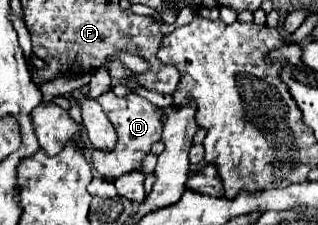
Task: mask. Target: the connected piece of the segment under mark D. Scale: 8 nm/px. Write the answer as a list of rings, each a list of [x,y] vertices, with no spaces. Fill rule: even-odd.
[[[111,90],[97,98],[97,102],[101,105],[103,111],[109,117],[109,121],[113,123],[115,131],[117,131],[117,145],[113,151],[105,153],[101,149],[93,149],[91,151],[91,165],[97,173],[105,175],[105,177],[121,177],[129,171],[137,171],[145,159],[145,155],[151,151],[151,145],[155,141],[161,139],[161,111],[149,103],[147,99],[139,97],[137,93],[129,93],[125,97],[117,97]]]

